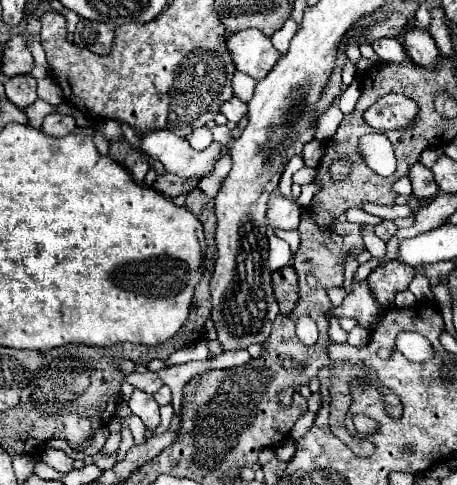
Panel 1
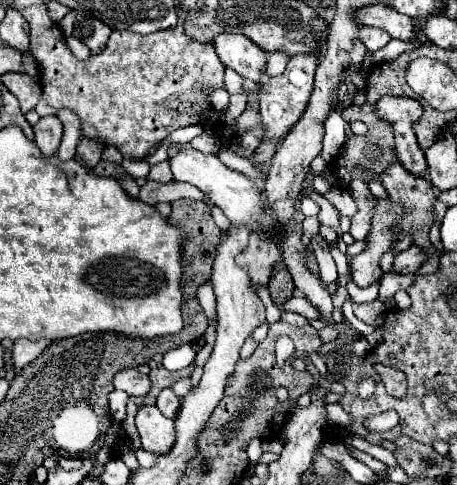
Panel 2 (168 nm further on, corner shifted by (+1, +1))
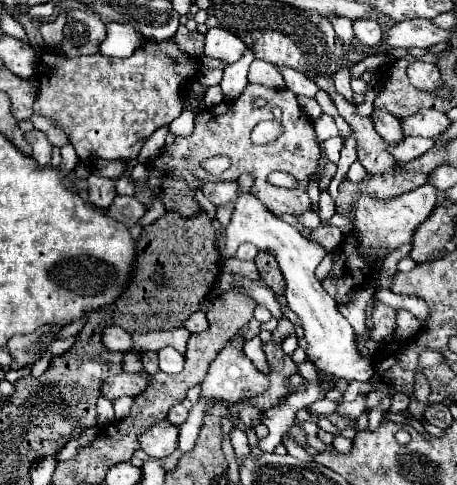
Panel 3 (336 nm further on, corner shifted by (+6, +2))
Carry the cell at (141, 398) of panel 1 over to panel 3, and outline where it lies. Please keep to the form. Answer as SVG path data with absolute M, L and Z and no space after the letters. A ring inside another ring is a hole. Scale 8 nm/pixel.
M168 420L158 422L140 436L140 446L152 458L170 456L178 446L178 428Z

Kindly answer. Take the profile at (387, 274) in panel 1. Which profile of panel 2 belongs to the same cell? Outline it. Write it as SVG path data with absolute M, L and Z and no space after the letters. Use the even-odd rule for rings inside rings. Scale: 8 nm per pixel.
M409 247L409 249L405 249L405 251L401 251L401 253L395 255L391 273L395 273L395 275L415 273L423 263L425 263L423 251L419 251L419 247Z

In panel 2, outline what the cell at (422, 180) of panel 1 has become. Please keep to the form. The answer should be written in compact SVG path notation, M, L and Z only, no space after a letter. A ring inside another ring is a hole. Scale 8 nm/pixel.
M381 97L375 105L375 115L393 127L395 149L401 165L411 175L423 177L427 161L415 139L415 123L419 123L419 117L423 115L419 101L411 97Z

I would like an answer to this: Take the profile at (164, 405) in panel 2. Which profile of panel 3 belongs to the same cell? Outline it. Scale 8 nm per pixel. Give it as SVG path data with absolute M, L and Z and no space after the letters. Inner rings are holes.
M176 404L170 408L170 414L168 414L168 420L174 424L174 426L180 426L184 424L188 418L188 410L182 406L182 404Z

